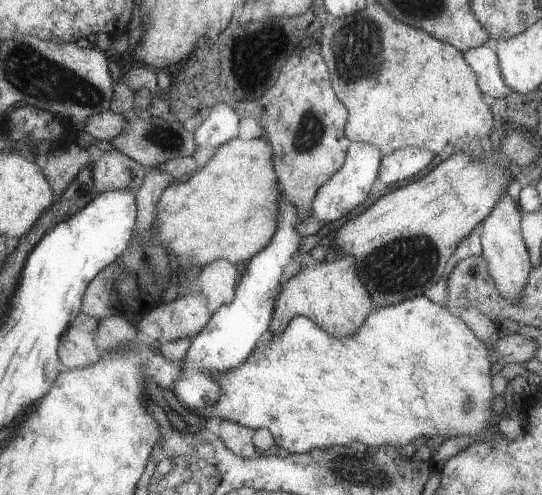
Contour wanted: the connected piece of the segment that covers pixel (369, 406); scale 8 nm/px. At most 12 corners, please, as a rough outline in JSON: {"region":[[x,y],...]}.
{"region":[[424,295],[297,315],[195,416],[274,449],[496,440],[490,360]]}

